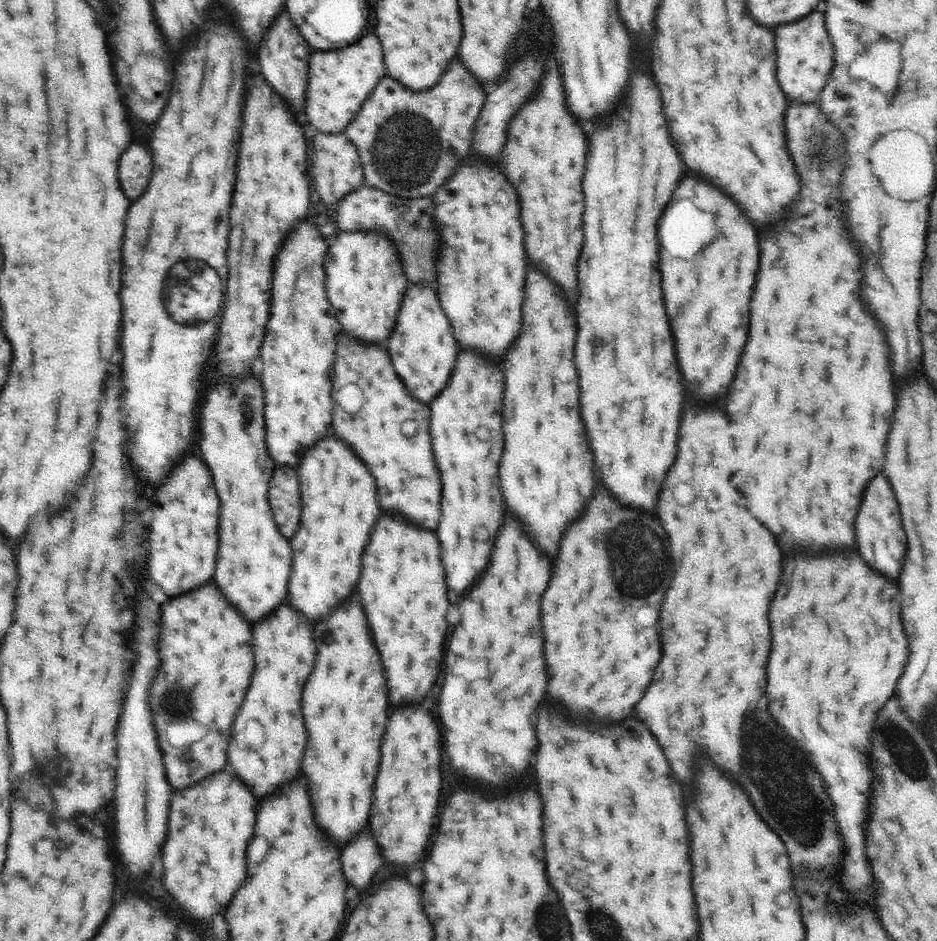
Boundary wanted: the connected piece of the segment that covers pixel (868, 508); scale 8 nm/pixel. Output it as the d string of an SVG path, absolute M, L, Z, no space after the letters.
M880 472L878 476L874 476L864 492L864 500L856 518L856 542L860 548L860 554L864 556L864 560L868 560L868 564L872 564L872 568L876 568L878 572L884 572L888 578L898 578L904 560L906 560L906 532L902 528L902 518L900 518L900 506L898 500L894 496L894 490L888 482L888 478Z

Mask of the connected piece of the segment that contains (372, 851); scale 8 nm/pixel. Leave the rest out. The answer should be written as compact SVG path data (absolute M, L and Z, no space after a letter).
M364 828L358 838L350 840L342 852L342 870L350 884L356 888L368 888L374 874L384 864L378 842L374 840L370 828Z

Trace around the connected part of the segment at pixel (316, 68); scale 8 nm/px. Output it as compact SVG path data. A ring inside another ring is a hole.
M369 32L364 38L346 48L313 51L309 60L307 91L305 92L304 117L319 132L336 134L354 120L364 101L372 94L380 78L386 74L382 62L382 44L376 33Z

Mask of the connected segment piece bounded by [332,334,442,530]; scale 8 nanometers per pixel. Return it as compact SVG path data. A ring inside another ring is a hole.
M342 334L338 340L338 346L336 346L334 390L332 390L334 400L338 396L336 392L340 392L348 382L356 382L356 386L360 386L362 396L364 396L364 404L358 412L346 412L340 404L336 404L334 422L332 422L336 436L340 436L342 440L348 440L348 446L360 456L360 460L364 460L364 464L368 464L368 470L372 472L372 476L376 478L376 484L378 484L380 506L386 512L404 514L408 520L414 520L418 526L422 526L426 530L436 530L436 526L440 522L442 482L440 482L440 470L434 462L434 454L432 454L432 446L430 446L430 408L426 404L414 400L406 392L406 386L402 384L402 380L394 372L392 360L382 346L364 344L352 336ZM408 422L416 422L416 426L412 426L414 434L406 434L402 430Z

